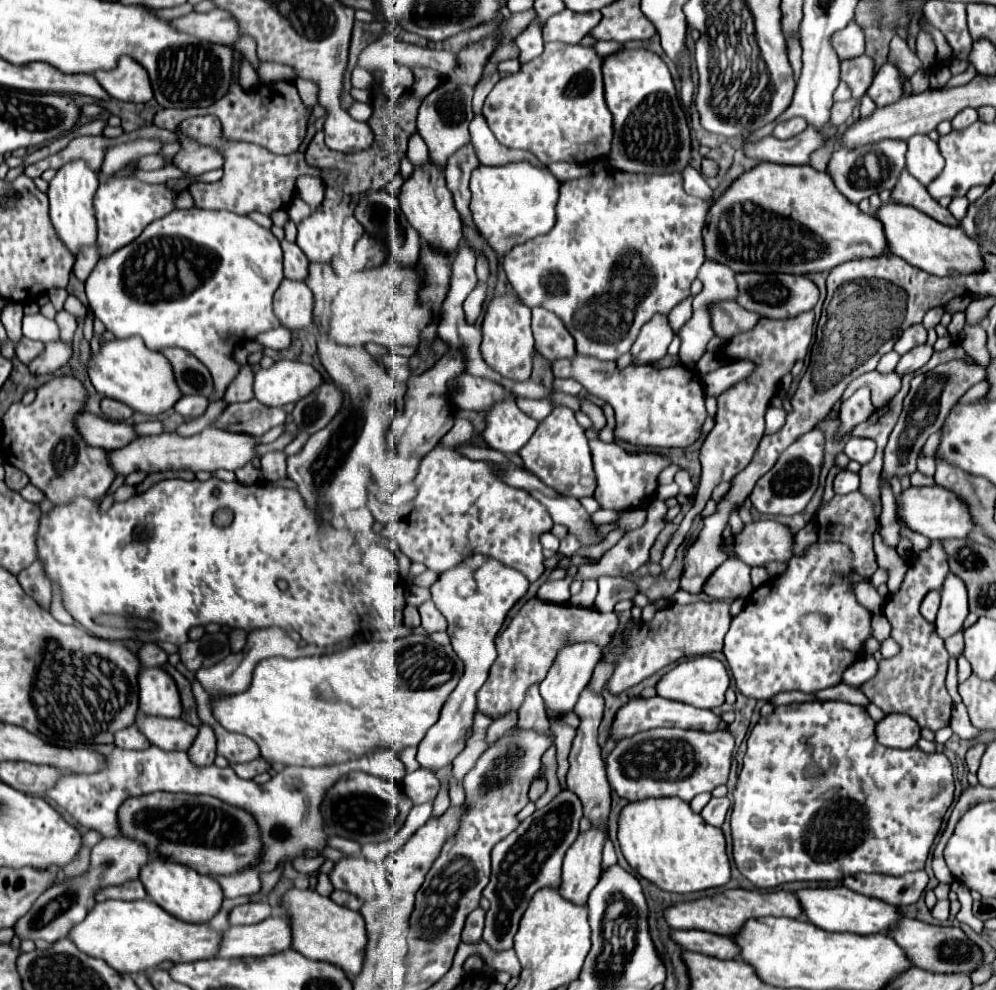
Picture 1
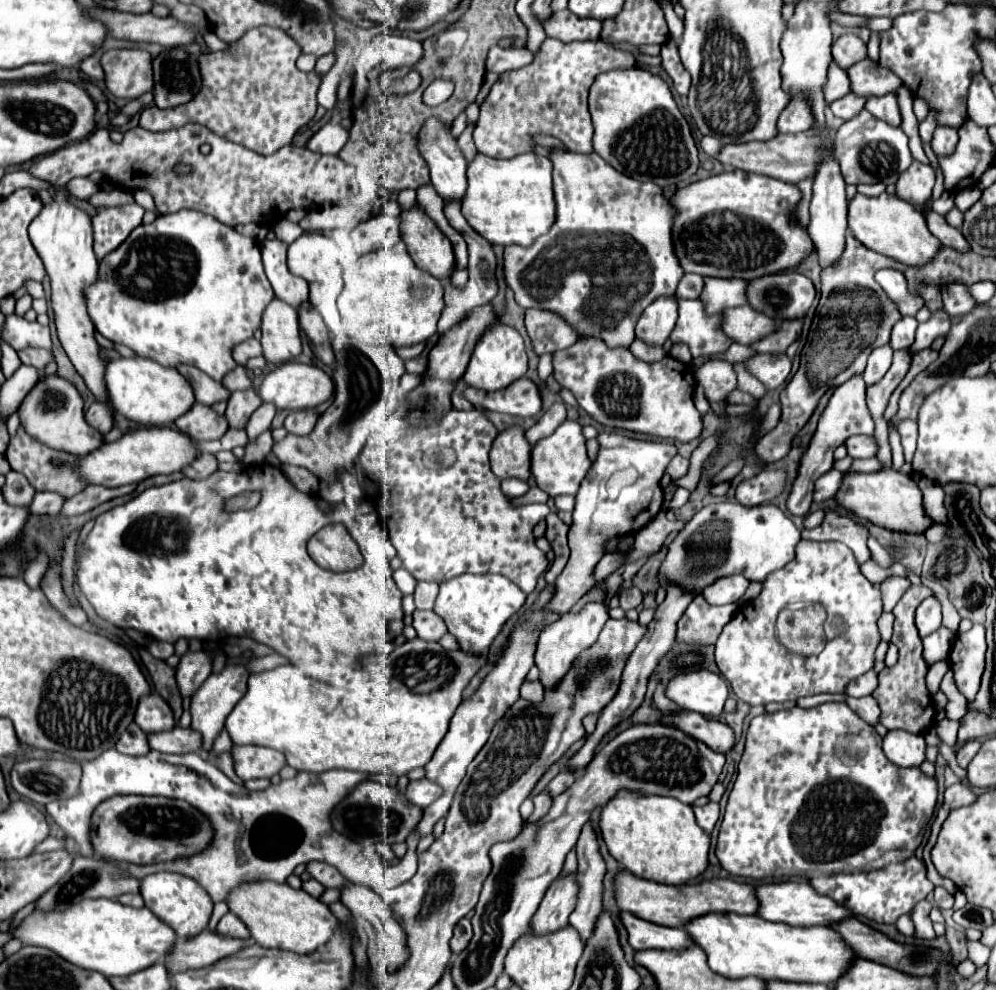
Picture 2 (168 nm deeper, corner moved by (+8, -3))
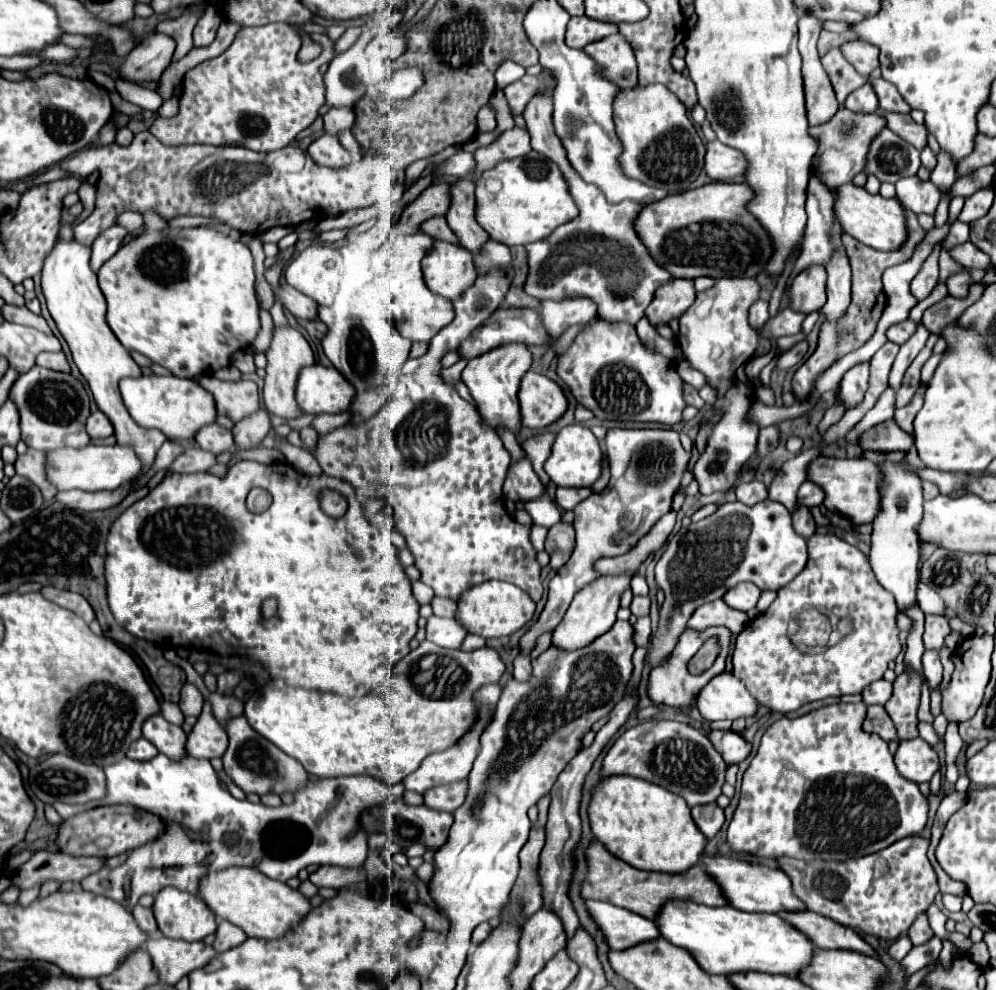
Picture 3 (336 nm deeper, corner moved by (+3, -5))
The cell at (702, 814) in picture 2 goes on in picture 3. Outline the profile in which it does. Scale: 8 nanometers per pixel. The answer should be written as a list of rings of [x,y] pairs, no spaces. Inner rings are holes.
[[[716,803],[698,805],[698,807],[692,807],[692,819],[696,827],[702,831],[702,835],[706,839],[712,839],[724,823],[724,811]]]

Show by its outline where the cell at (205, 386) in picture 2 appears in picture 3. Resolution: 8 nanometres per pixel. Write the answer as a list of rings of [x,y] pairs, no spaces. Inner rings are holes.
[[[200,377],[200,385],[214,395],[218,415],[226,415],[234,423],[260,409],[258,387],[254,381],[220,381],[216,377]]]

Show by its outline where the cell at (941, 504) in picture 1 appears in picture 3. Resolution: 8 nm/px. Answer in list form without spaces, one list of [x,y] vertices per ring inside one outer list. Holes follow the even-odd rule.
[[[816,457],[806,467],[806,479],[822,487],[824,491],[824,507],[842,513],[854,523],[872,523],[878,513],[878,471],[874,471],[874,463],[868,459],[830,459]]]

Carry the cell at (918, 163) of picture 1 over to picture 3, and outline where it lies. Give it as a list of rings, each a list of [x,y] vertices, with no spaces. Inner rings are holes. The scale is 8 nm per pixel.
[[[916,175],[914,177],[906,177],[900,179],[896,183],[896,195],[900,199],[900,203],[918,213],[926,213],[926,215],[934,215],[938,203],[940,203],[940,191],[930,183],[930,181],[920,181]]]

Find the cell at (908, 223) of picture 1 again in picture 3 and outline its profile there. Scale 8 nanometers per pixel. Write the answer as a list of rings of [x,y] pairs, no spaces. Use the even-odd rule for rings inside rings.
[[[846,183],[834,189],[834,207],[832,207],[842,231],[858,239],[860,243],[878,249],[878,251],[894,251],[906,239],[904,229],[904,211],[896,199],[884,199],[880,195],[870,195],[864,187],[854,183]]]

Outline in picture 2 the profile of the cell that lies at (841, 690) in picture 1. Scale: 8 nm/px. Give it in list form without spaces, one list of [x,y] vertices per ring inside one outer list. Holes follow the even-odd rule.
[[[845,697],[845,703],[869,725],[875,725],[879,721],[879,705],[873,697]]]

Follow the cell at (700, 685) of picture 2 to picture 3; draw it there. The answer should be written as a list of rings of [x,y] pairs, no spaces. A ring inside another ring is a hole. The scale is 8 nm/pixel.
[[[724,671],[700,691],[698,711],[706,721],[734,721],[740,717],[754,717],[758,711],[758,701],[734,673]]]

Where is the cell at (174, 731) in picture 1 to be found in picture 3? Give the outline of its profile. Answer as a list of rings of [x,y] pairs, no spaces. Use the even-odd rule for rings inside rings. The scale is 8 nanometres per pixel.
[[[205,700],[202,715],[198,717],[198,723],[194,725],[192,733],[188,735],[188,755],[198,759],[214,759],[222,757],[228,747],[228,735],[220,727],[220,723],[214,719],[212,707]]]

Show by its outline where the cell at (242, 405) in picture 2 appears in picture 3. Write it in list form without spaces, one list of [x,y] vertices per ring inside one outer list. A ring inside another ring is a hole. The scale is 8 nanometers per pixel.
[[[260,409],[258,413],[250,415],[242,423],[236,423],[232,429],[232,435],[240,449],[254,449],[264,441],[264,437],[270,433],[270,429],[272,429],[270,417],[264,409]]]

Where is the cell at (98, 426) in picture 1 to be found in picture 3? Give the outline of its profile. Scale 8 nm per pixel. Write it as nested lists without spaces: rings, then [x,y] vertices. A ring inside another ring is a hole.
[[[32,367],[18,375],[8,399],[18,407],[22,441],[38,451],[52,451],[58,447],[86,447],[90,437],[86,435],[86,419],[90,415],[90,399],[82,383],[70,373],[58,373],[44,367]]]

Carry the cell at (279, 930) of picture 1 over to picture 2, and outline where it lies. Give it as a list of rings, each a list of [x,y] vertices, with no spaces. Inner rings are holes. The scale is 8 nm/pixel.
[[[201,931],[189,941],[177,941],[177,949],[165,959],[169,973],[179,973],[187,969],[201,969],[217,963],[223,957],[239,953],[241,949],[253,945],[251,939],[231,939],[217,931]]]

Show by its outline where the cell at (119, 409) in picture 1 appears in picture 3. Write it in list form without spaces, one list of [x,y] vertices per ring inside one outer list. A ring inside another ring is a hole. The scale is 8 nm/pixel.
[[[96,411],[88,417],[86,421],[86,431],[90,435],[90,439],[104,439],[112,435],[112,423],[108,421],[108,417],[102,411]]]

